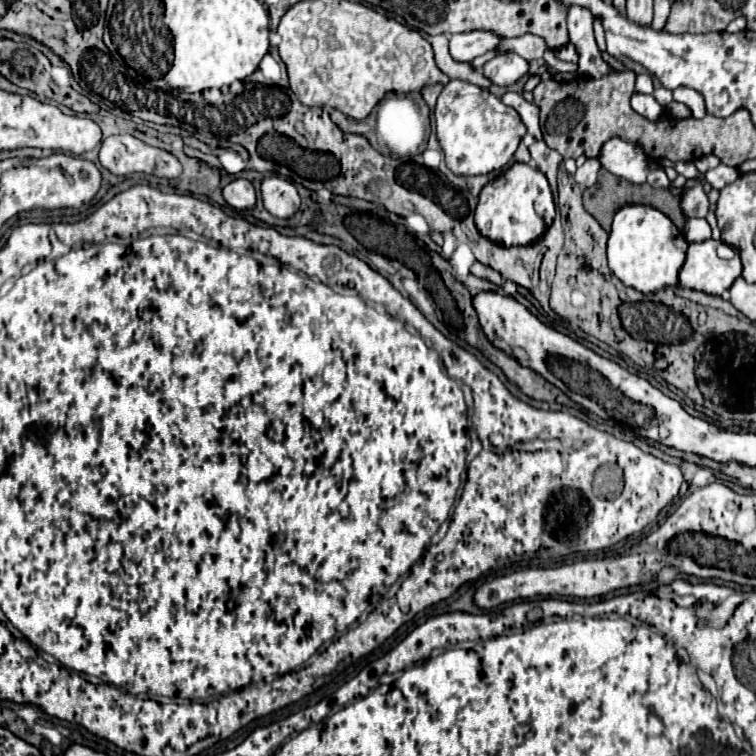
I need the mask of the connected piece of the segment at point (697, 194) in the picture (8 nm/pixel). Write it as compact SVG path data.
M687 179L685 195L681 195L681 209L685 217L705 217L709 211L709 199L703 191L701 179Z

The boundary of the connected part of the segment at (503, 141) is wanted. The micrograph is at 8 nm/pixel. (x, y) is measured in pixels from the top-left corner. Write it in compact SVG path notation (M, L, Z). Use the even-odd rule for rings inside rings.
M451 79L443 87L435 107L435 125L445 163L455 175L481 175L503 169L527 133L515 109L509 109L491 91L461 79Z

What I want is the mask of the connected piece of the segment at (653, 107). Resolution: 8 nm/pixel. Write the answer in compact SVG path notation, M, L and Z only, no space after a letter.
M635 91L631 97L631 105L637 113L641 113L643 117L647 117L651 121L655 121L663 115L663 107L657 103L657 99L653 95L645 95L645 93Z

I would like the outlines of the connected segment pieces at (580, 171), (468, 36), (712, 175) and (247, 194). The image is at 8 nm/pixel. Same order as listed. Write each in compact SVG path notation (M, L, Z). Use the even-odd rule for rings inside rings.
M587 159L581 167L577 167L575 181L577 181L581 187L591 187L591 185L595 185L599 167L601 167L601 163L599 163L597 159Z
M473 31L473 33L457 33L451 35L449 51L451 57L457 61L473 61L475 57L487 53L489 49L495 49L503 37L497 37L497 33L489 31Z
M725 163L717 165L715 169L709 169L705 173L705 181L713 187L713 189L723 189L725 185L731 185L735 179L739 177L739 169L733 169Z
M233 179L223 187L223 197L233 209L251 209L255 207L255 189L247 179Z

